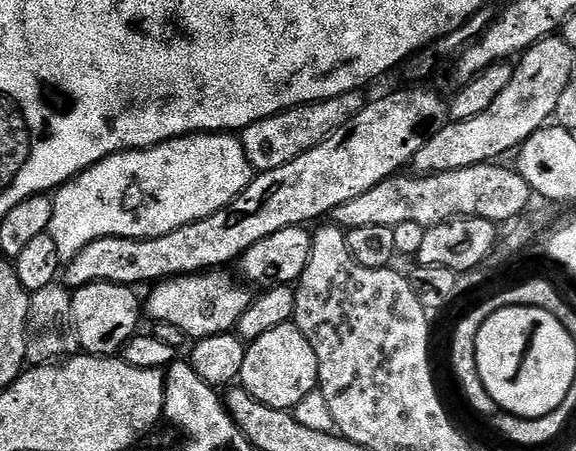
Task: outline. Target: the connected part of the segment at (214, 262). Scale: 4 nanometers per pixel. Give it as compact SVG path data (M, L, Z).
M425 87L393 91L374 103L373 100L366 102L365 108L351 117L351 121L347 121L343 129L327 137L327 141L315 145L315 149L295 157L295 161L279 169L260 172L246 191L239 193L239 197L235 197L235 201L231 201L223 209L211 213L211 217L191 221L191 225L183 225L154 239L103 237L91 241L75 258L64 264L63 282L70 289L92 283L118 283L124 287L136 288L137 283L156 285L166 279L176 279L179 275L200 275L206 271L228 268L228 263L236 264L241 255L247 253L251 245L263 241L263 237L271 237L271 233L279 233L279 229L309 225L312 219L317 219L320 215L328 216L339 205L343 205L343 201L351 201L351 197L359 197L359 193L367 193L367 189L375 189L375 185L385 179L404 172L412 164L415 153L419 153L419 149L425 144L426 133L443 129L448 122L450 118L446 96L441 96L437 91L428 91Z

